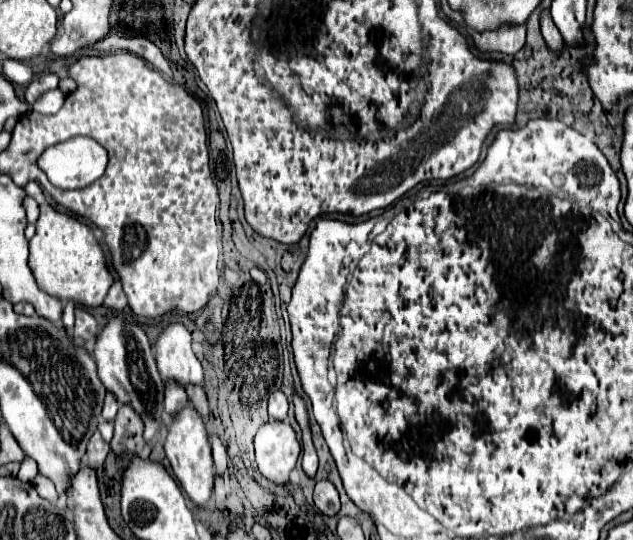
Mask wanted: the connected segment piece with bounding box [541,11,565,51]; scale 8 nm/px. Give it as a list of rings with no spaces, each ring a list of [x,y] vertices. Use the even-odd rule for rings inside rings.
[[[547,11],[541,17],[541,33],[543,33],[543,39],[551,51],[561,51],[561,47],[565,47],[563,37],[561,37],[559,29],[555,27],[555,23]]]

